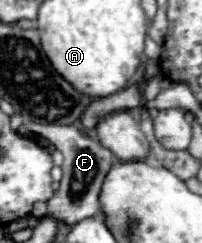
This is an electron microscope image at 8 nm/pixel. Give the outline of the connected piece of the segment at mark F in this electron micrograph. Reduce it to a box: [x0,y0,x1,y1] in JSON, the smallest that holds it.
[30,124,118,226]

